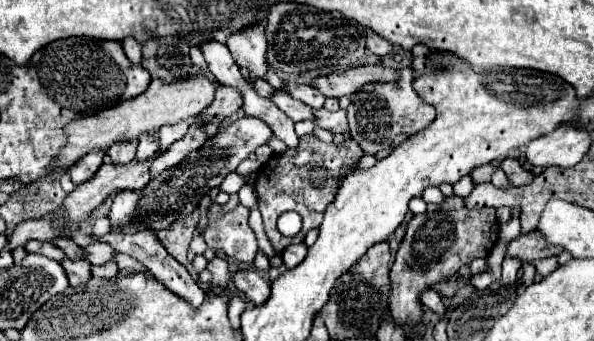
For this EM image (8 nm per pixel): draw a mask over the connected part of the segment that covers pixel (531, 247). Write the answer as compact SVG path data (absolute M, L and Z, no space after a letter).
M531 231L531 233L523 233L523 235L515 237L509 243L507 255L509 257L519 257L521 261L529 261L531 263L531 261L537 261L537 259L559 255L561 251L563 251L561 247L555 247L555 245L547 243L541 233Z

